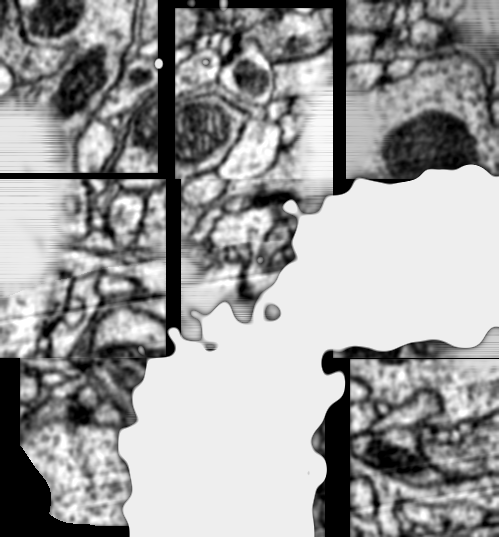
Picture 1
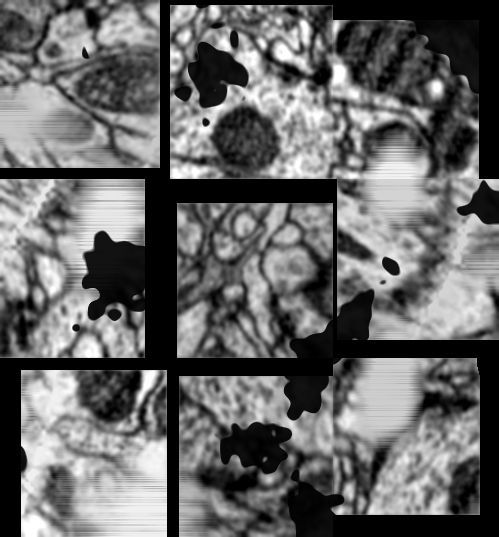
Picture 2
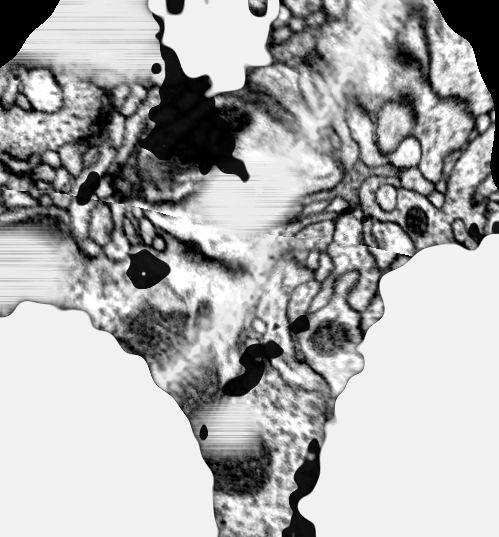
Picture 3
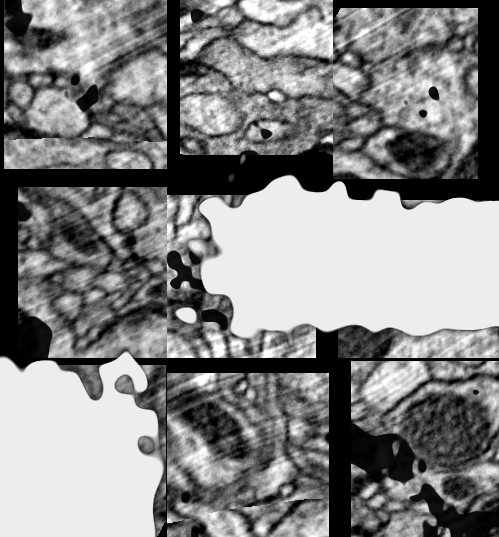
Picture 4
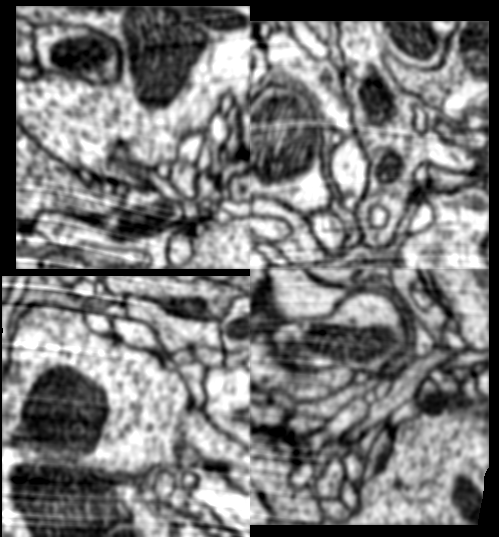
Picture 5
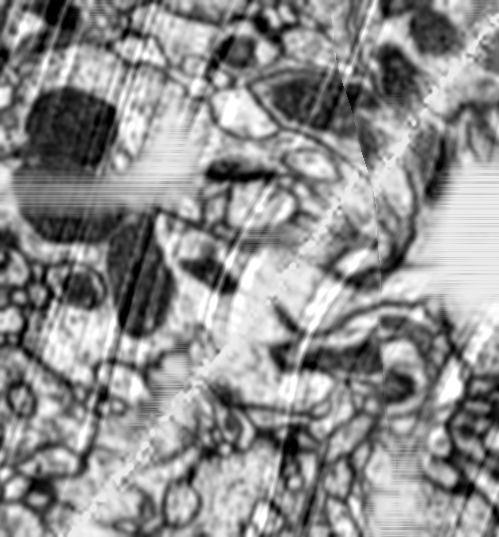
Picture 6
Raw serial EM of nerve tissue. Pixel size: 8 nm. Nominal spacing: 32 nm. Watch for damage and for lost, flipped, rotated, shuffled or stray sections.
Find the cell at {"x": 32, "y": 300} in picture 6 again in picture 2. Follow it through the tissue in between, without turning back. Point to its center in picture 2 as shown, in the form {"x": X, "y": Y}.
{"x": 334, "y": 129}

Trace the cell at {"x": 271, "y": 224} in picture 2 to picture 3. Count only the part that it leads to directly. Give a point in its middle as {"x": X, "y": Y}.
{"x": 412, "y": 179}

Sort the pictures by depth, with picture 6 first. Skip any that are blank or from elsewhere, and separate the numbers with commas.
6, 4, 1, 5, 3, 2

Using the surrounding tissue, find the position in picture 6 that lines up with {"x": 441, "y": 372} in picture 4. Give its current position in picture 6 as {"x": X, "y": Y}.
{"x": 292, "y": 137}

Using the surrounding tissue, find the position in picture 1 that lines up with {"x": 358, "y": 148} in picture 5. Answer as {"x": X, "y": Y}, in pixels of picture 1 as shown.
{"x": 89, "y": 130}

